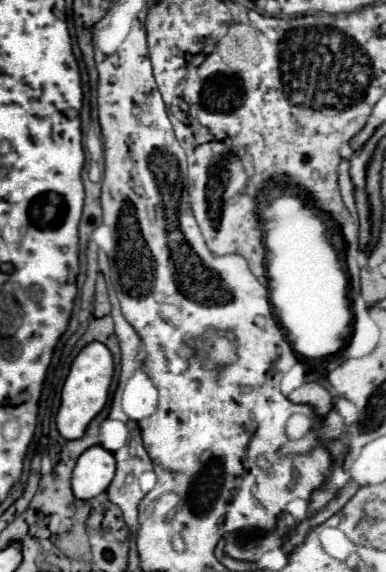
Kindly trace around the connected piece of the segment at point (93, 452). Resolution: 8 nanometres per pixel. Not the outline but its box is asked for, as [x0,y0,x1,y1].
[71,445,115,499]

